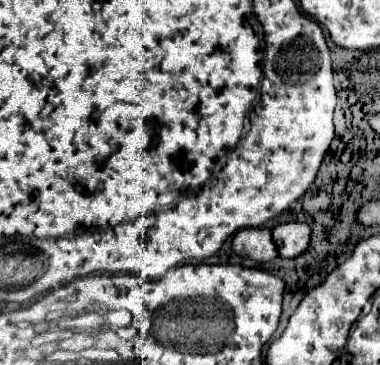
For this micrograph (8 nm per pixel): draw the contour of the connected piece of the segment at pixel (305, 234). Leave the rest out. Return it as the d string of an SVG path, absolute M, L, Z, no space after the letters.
M287 222L279 224L273 230L273 242L283 258L295 258L305 252L311 238L311 226L305 222Z

